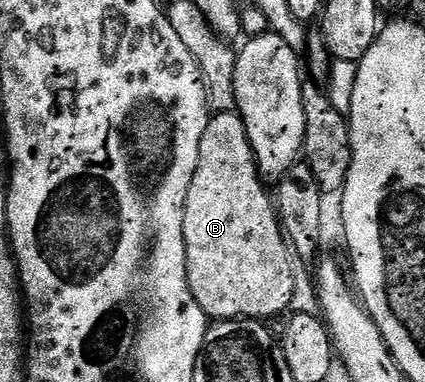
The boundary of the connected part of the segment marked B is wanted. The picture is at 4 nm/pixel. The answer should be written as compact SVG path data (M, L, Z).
M215 112L200 139L200 155L184 211L186 274L192 295L207 318L270 319L266 317L290 308L295 262L275 202L262 184L264 178L258 172L242 118L237 112Z

